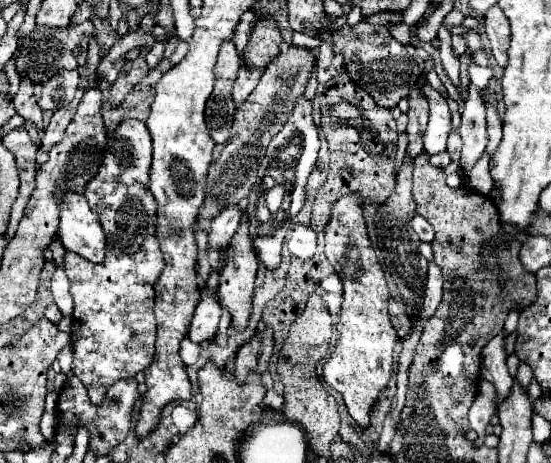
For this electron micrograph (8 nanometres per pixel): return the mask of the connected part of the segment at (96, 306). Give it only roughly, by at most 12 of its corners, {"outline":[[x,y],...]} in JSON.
{"outline":[[122,121],[84,197],[104,263],[66,251],[72,373],[98,405],[154,361],[152,139]]}

